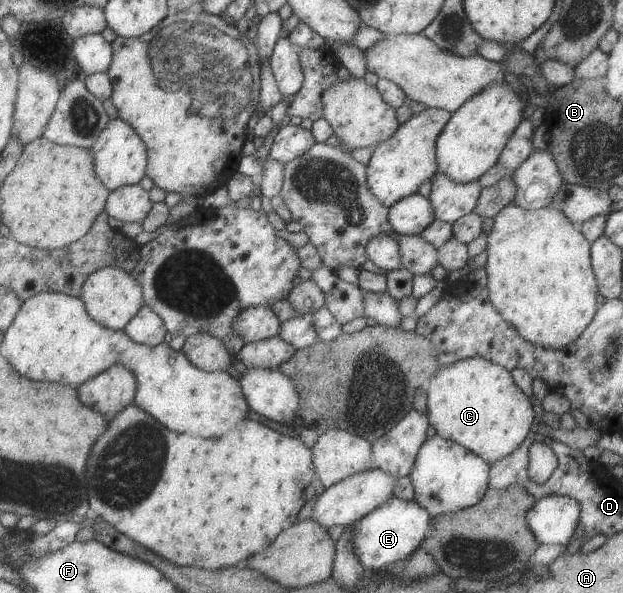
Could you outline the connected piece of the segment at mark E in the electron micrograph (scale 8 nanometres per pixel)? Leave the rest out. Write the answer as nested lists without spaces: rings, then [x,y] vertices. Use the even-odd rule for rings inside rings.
[[[392,497],[389,503],[385,503],[353,524],[355,554],[368,569],[386,568],[399,559],[410,557],[422,545],[423,539],[433,533],[432,517],[426,509],[414,501]]]

